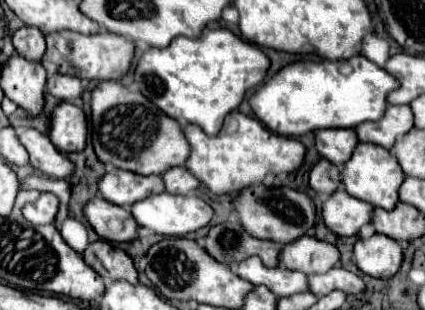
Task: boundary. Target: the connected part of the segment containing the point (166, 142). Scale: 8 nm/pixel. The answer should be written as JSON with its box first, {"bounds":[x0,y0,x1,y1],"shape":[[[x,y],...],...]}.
{"bounds":[91,82,191,174],"shape":[[[101,82],[91,98],[91,142],[103,164],[131,170],[135,174],[165,174],[169,168],[185,166],[191,146],[177,120],[163,114],[149,98],[127,90],[119,82]]]}

